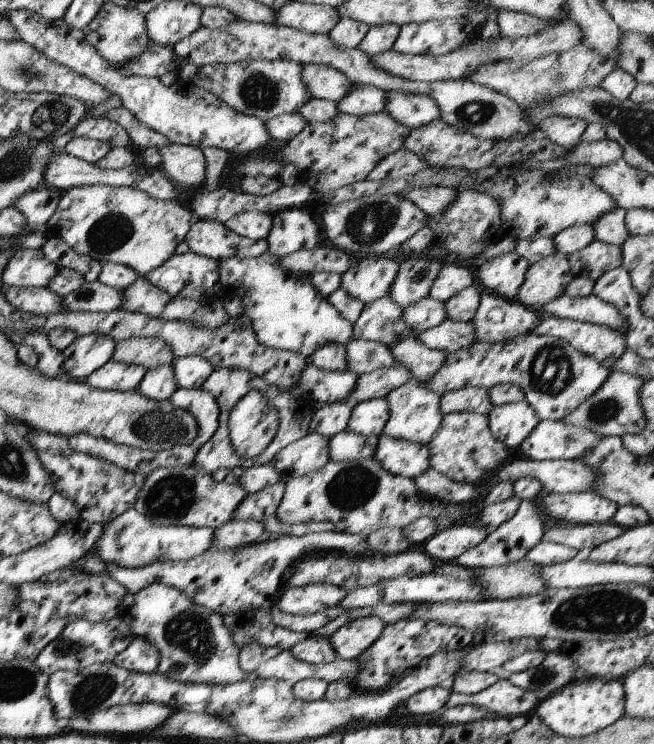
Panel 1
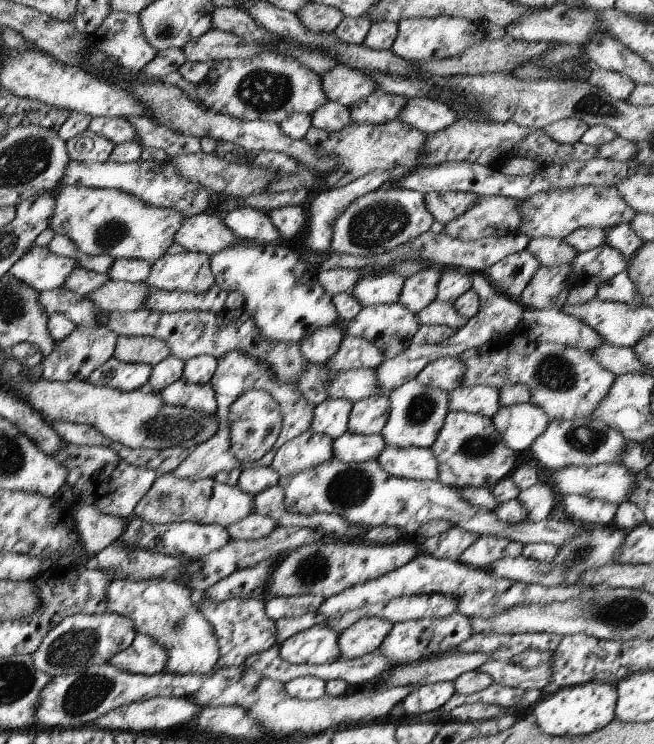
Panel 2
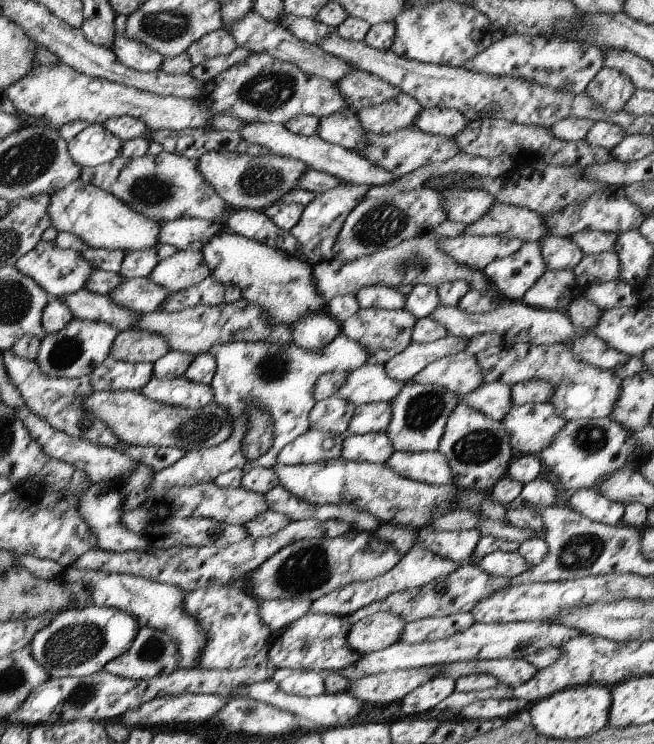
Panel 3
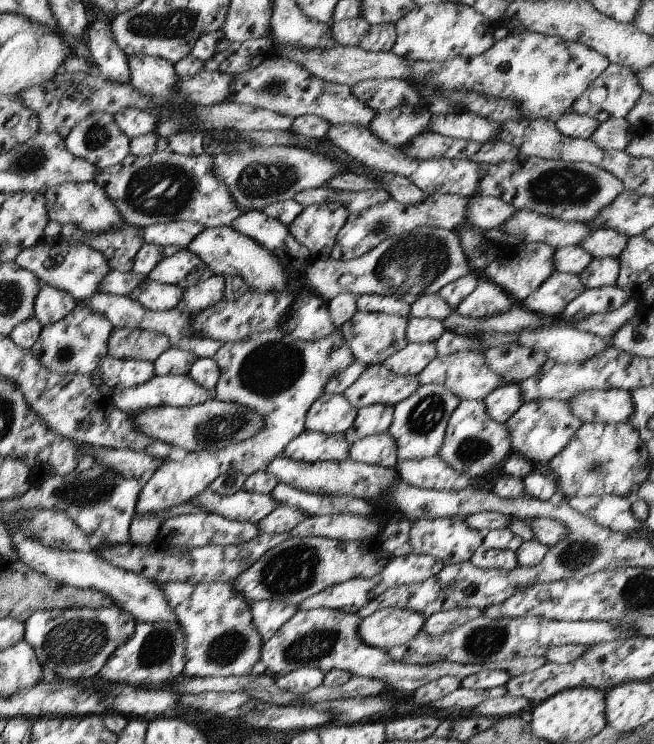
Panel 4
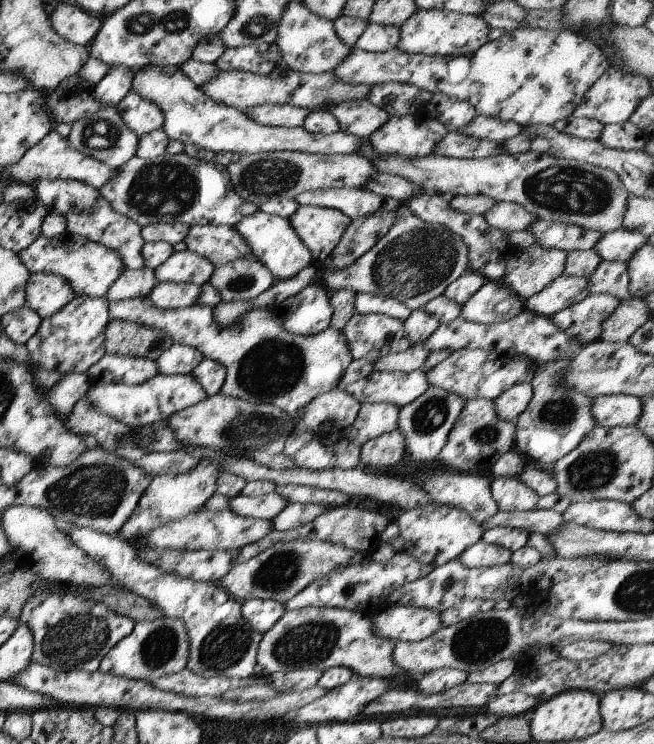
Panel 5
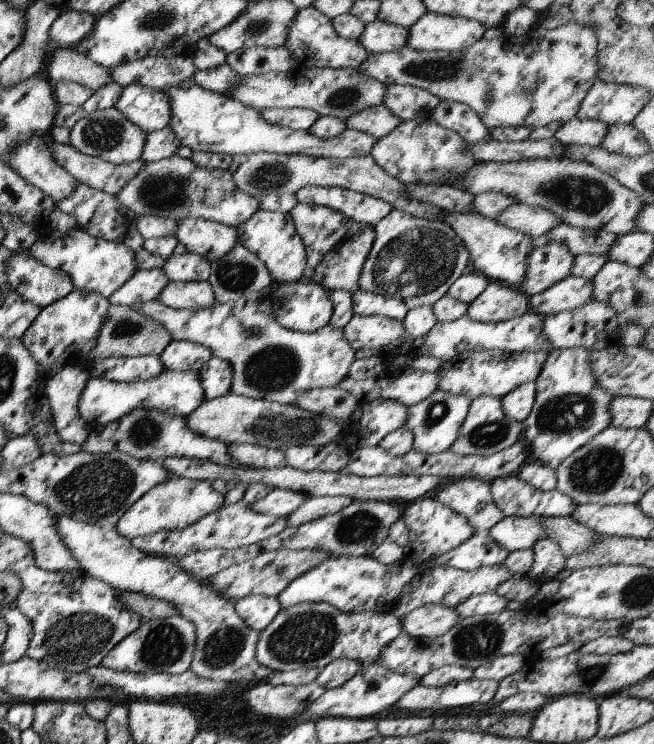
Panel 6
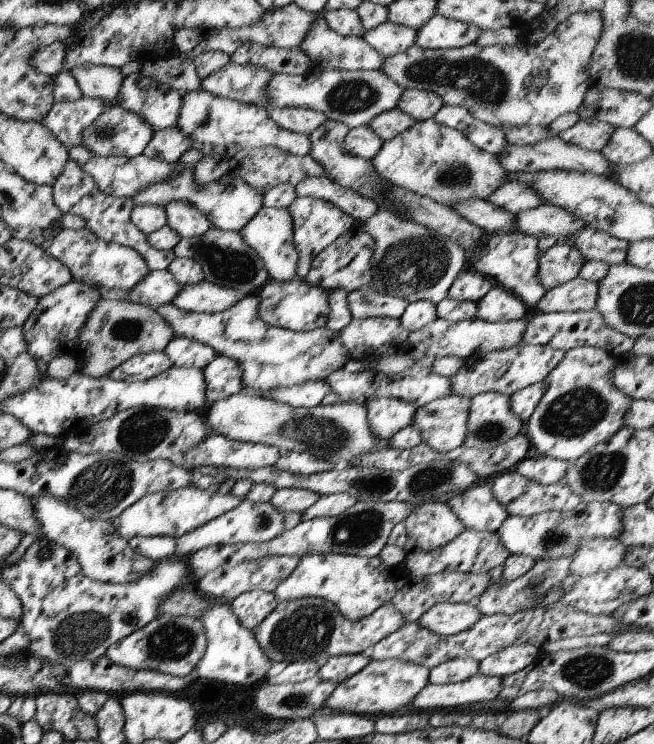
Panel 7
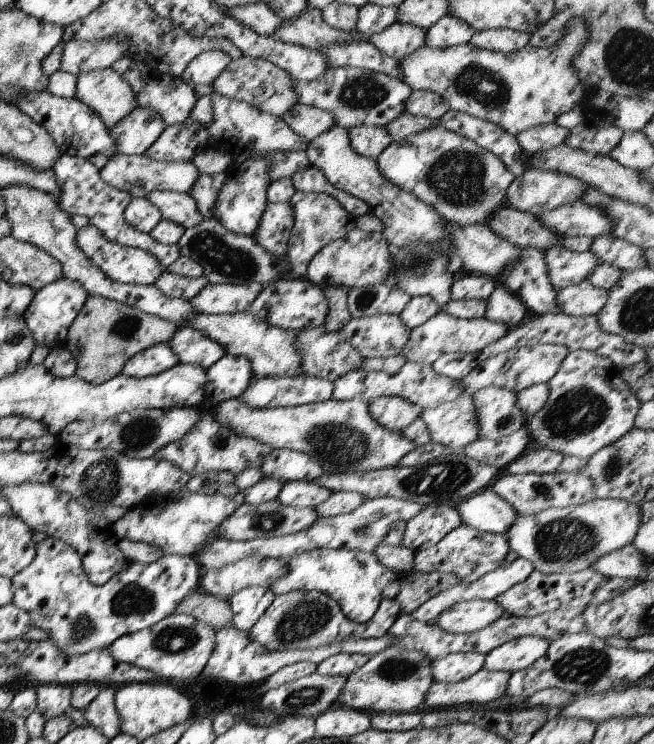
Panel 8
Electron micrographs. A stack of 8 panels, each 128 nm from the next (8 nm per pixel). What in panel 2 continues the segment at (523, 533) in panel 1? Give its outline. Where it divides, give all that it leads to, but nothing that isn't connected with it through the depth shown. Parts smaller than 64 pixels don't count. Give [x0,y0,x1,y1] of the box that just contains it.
[458,481,557,570]

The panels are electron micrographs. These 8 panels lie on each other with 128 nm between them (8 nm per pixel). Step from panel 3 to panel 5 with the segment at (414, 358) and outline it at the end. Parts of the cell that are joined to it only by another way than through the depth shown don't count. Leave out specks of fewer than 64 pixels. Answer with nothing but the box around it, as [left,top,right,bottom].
[374,343,430,373]

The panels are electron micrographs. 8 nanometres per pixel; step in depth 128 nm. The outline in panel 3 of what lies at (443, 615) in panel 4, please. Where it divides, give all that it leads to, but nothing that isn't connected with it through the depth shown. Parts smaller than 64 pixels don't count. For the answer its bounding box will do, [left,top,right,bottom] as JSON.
[396,612,473,645]

